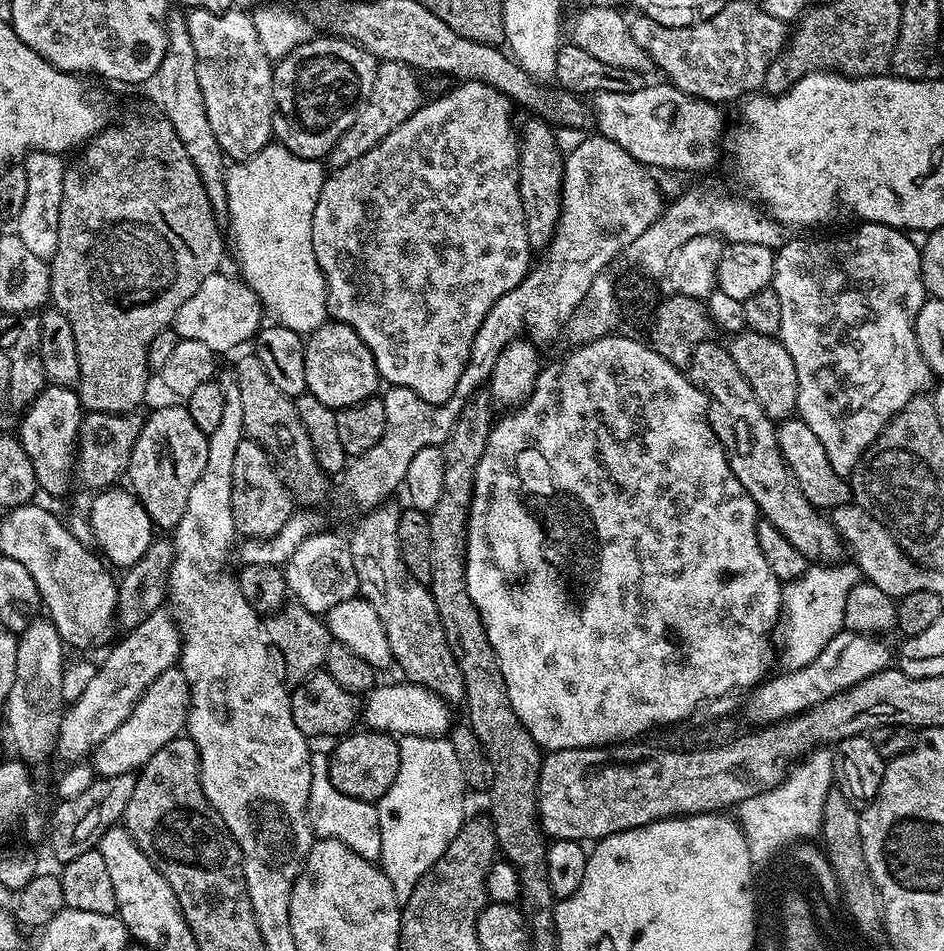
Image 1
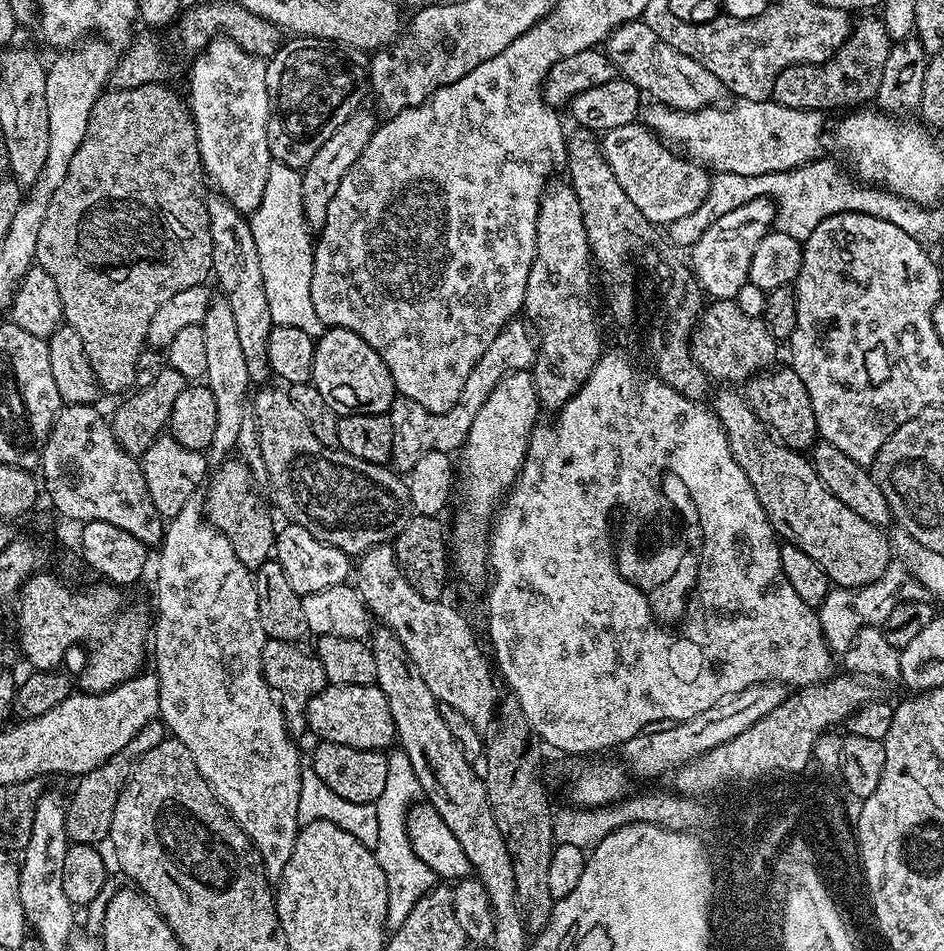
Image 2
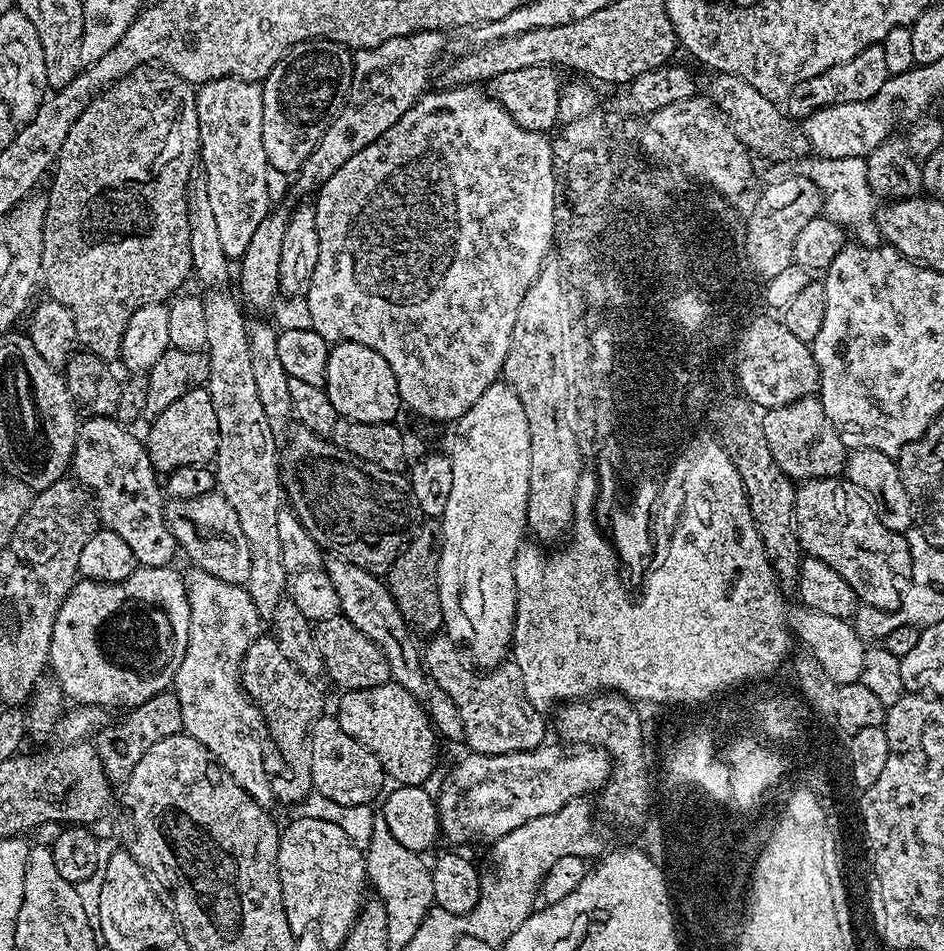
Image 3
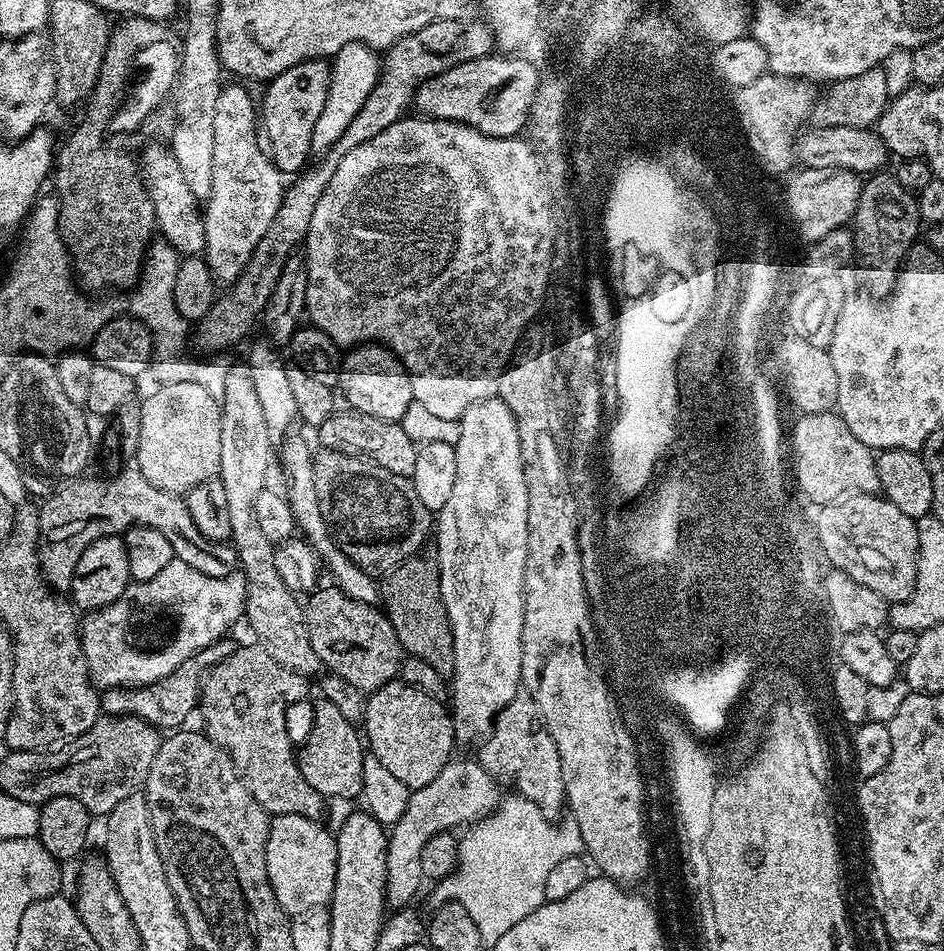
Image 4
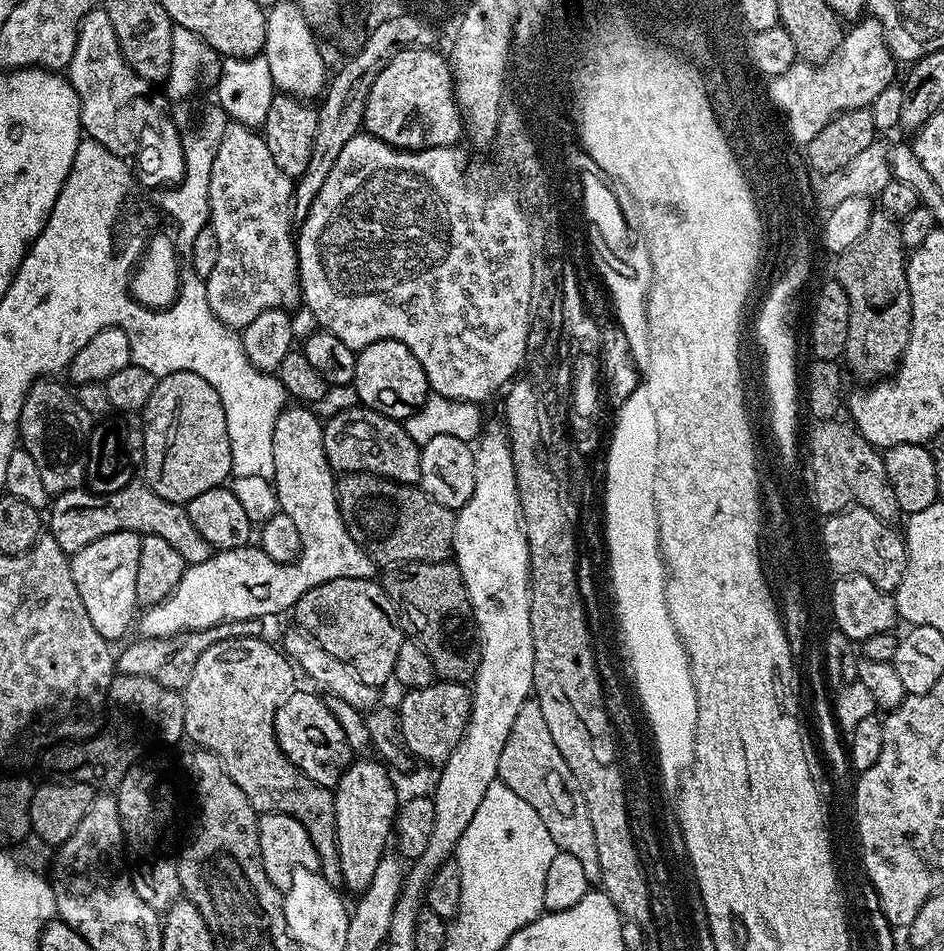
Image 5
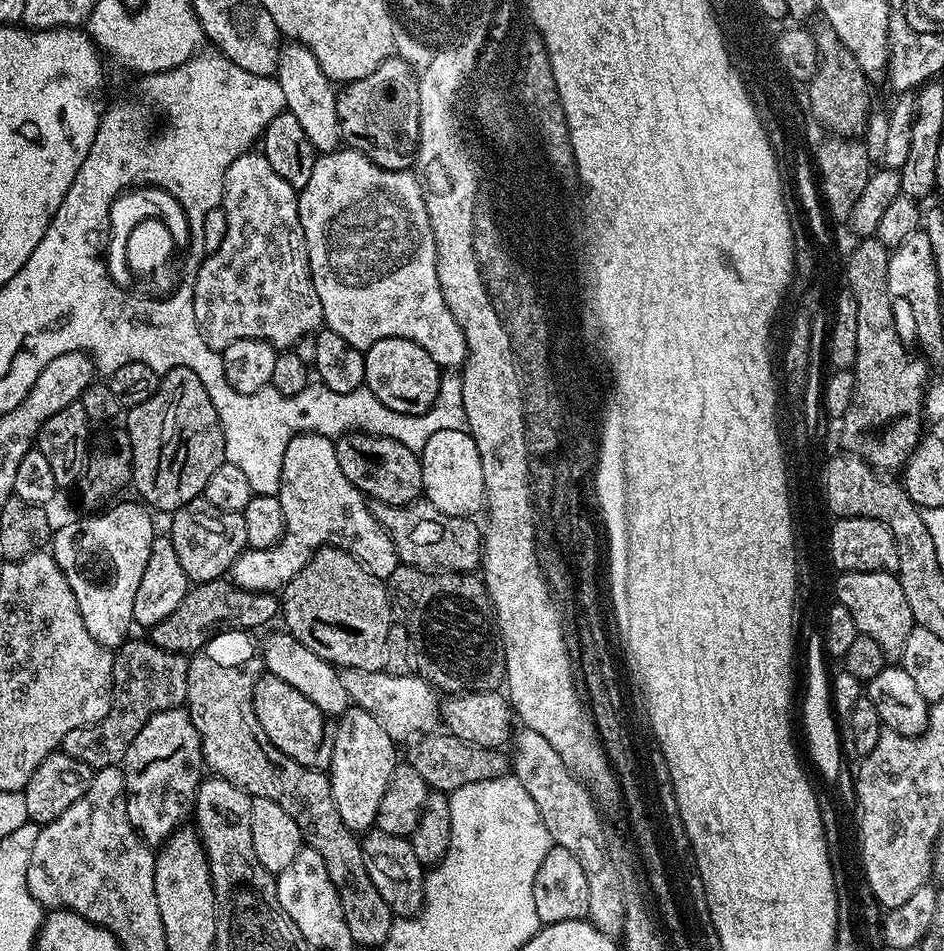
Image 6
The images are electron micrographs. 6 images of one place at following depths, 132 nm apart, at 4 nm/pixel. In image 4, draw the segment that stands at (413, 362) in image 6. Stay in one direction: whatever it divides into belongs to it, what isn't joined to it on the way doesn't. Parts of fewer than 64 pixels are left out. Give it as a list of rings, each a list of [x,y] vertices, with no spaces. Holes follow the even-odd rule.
[[[368,342],[356,346],[343,357],[338,373],[338,388],[349,409],[353,412],[370,414],[374,418],[400,421],[414,401],[408,371],[400,364],[400,359],[387,348]]]

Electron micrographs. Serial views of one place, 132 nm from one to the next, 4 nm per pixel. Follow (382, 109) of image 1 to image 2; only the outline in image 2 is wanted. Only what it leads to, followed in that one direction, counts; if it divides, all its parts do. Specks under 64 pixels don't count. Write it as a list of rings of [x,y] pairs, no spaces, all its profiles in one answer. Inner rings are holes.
[[[361,106],[356,109],[354,114],[350,114],[350,118],[346,118],[346,122],[342,122],[342,126],[338,126],[338,130],[334,130],[334,134],[330,134],[330,138],[326,138],[325,144],[318,149],[318,154],[314,154],[314,158],[310,158],[308,165],[300,172],[302,210],[309,229],[319,230],[324,227],[326,210],[330,206],[334,194],[338,194],[338,186],[342,186],[342,178],[346,174],[346,170],[350,170],[350,166],[354,166],[354,162],[358,162],[362,150],[366,150],[370,138],[376,133],[377,113],[375,111],[373,111],[374,113],[367,112],[366,108]]]

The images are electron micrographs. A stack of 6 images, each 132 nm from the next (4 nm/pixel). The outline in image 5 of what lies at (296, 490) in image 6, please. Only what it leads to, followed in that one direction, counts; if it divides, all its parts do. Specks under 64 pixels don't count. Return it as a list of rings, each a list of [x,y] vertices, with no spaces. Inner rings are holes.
[[[308,406],[285,407],[278,414],[278,422],[274,422],[274,483],[279,507],[300,528],[300,557],[291,564],[283,564],[274,562],[259,547],[245,546],[225,548],[211,560],[189,564],[170,595],[139,613],[139,635],[166,638],[234,620],[263,621],[264,616],[295,609],[302,594],[322,586],[322,582],[334,578],[373,579],[378,565],[363,543],[350,534],[336,505],[336,482],[326,458],[321,417]]]

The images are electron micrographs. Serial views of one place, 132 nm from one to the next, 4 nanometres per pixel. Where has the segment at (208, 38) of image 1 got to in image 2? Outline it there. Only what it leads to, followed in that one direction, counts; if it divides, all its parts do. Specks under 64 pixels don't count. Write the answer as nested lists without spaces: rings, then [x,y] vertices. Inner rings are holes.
[[[227,38],[210,41],[193,60],[186,100],[196,124],[200,163],[207,179],[216,183],[215,191],[240,212],[251,214],[262,202],[266,174],[274,163],[268,149],[267,63]]]

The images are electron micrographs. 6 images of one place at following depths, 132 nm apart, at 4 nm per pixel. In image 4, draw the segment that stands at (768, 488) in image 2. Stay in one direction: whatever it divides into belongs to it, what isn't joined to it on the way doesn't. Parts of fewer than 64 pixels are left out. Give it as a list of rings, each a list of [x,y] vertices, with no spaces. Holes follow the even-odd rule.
[[[849,492],[839,500],[830,500],[815,513],[817,538],[820,540],[823,559],[832,563],[837,572],[845,572],[854,582],[862,582],[862,586],[870,586],[874,594],[878,594],[889,605],[902,603],[914,594],[918,578],[918,526],[910,514],[902,514],[894,502],[880,494],[870,492]]]

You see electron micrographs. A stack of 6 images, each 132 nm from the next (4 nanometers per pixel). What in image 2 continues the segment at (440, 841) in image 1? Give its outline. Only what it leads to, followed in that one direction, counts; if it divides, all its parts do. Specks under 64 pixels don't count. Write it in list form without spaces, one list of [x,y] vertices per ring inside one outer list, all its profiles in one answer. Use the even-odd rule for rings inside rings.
[[[393,751],[388,756],[386,790],[382,790],[382,794],[375,803],[378,810],[378,846],[374,850],[378,862],[382,866],[382,874],[386,874],[388,927],[392,930],[402,926],[406,918],[409,917],[410,910],[433,889],[438,880],[430,870],[430,866],[426,866],[426,862],[422,862],[422,858],[418,858],[408,837],[410,809],[417,803],[420,795],[420,783],[410,766],[410,758],[406,758],[406,754],[402,751]]]

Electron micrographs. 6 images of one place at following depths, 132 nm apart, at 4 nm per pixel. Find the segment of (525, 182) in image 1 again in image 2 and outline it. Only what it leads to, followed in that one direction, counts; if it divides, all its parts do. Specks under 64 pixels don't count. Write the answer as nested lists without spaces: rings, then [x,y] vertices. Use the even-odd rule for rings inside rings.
[[[553,179],[540,197],[534,258],[530,266],[530,274],[526,278],[526,294],[522,309],[523,315],[531,321],[538,333],[536,361],[530,369],[536,387],[536,396],[545,409],[552,408],[551,410],[558,410],[583,386],[602,355],[600,328],[596,325],[596,312],[592,309],[594,257],[592,248],[588,244],[588,231],[582,218],[582,206],[571,184],[559,179]]]

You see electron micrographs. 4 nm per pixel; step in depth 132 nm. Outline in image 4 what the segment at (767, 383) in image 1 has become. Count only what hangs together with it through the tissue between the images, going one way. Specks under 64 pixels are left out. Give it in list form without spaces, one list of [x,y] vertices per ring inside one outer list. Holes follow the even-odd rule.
[[[835,411],[822,414],[803,414],[800,421],[792,428],[792,448],[790,444],[790,468],[796,471],[796,484],[816,503],[823,506],[830,500],[839,500],[841,496],[847,496],[849,492],[880,492],[880,479],[878,478],[878,466],[873,449],[867,448],[854,434],[850,434],[850,426]]]

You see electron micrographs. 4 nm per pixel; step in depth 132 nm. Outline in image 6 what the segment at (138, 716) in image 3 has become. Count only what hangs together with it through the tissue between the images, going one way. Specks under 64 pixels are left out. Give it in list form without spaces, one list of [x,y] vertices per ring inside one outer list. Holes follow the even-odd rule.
[[[227,579],[211,580],[205,584],[189,587],[186,598],[170,614],[170,618],[162,618],[150,630],[150,640],[167,652],[181,654],[195,654],[203,648],[204,643],[218,632],[229,630],[253,630],[277,619],[282,604],[273,593],[251,592],[245,588],[238,588]]]

